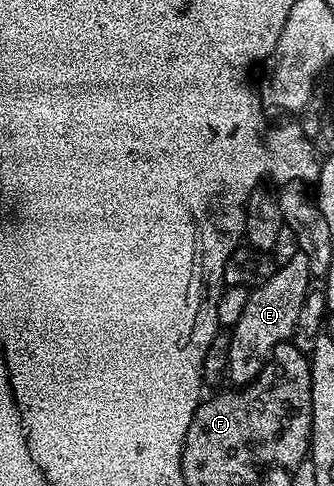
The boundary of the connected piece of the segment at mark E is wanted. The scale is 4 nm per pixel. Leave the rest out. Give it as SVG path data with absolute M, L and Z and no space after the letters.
M297 253L274 270L272 279L268 283L250 290L248 303L244 303L244 315L240 315L238 322L229 330L230 346L228 347L228 363L225 376L230 377L230 385L241 387L249 385L257 377L261 369L270 360L270 353L280 344L289 342L298 327L300 311L306 307L312 278L308 259L302 253Z

